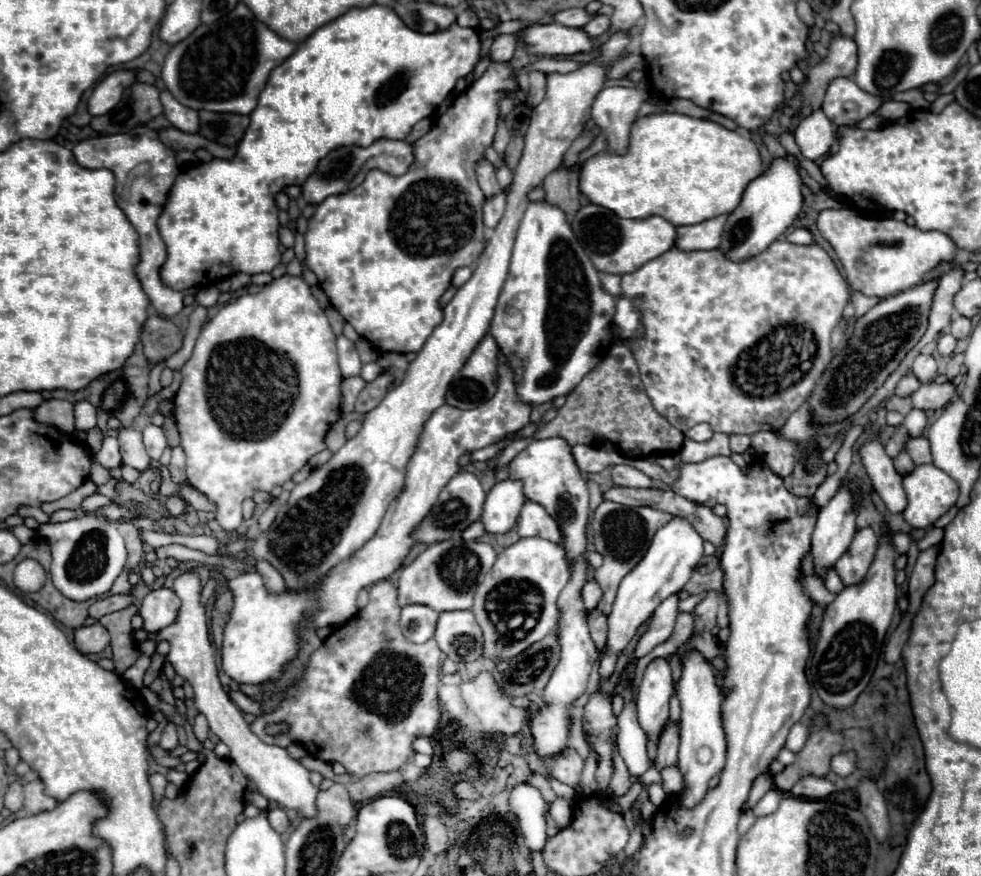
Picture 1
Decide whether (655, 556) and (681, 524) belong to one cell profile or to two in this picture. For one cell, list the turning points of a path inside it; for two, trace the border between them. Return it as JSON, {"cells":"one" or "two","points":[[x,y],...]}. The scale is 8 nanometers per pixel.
{"cells":"one","points":[[669,534]]}

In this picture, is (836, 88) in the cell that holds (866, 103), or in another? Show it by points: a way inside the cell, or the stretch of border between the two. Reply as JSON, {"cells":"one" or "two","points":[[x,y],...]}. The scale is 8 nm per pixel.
{"cells":"one","points":[[847,86]]}

